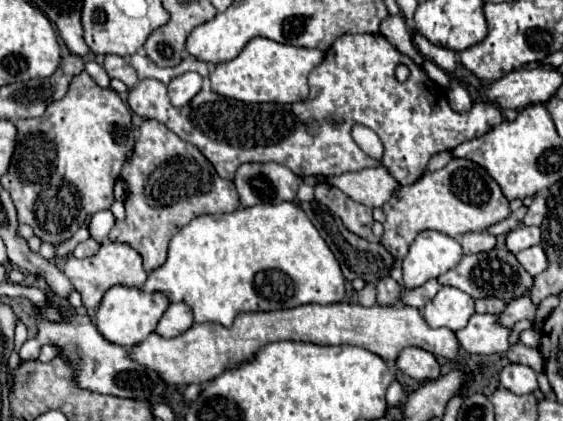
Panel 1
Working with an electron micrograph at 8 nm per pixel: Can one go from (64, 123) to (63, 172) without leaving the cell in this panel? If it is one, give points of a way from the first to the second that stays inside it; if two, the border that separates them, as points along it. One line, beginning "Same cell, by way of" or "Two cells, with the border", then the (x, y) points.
Same cell, by way of (61, 147)

